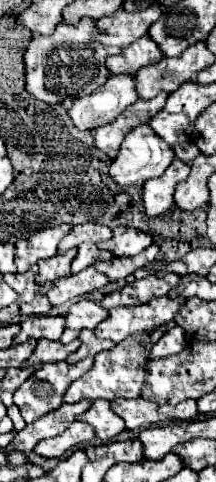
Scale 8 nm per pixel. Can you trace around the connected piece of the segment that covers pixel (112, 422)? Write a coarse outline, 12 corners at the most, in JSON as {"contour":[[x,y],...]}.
{"contour":[[95,400],[79,420],[95,428],[97,438],[111,440],[125,430],[111,400]]}

